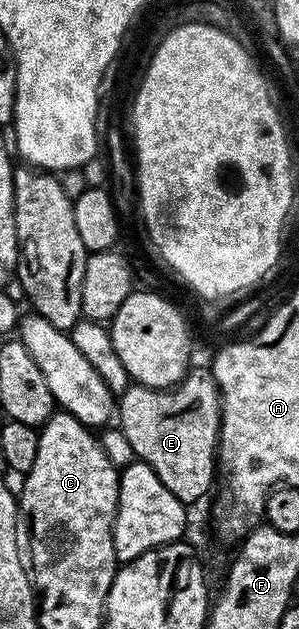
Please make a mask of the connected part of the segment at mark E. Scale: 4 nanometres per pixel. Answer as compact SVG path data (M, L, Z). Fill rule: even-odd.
M195 367L187 372L186 377L180 383L175 384L173 388L149 388L143 384L131 383L130 387L122 391L122 395L116 400L116 424L122 429L124 438L128 438L129 444L132 446L135 457L143 460L148 466L152 466L152 470L156 470L156 478L160 478L160 482L164 482L164 486L168 486L168 490L172 490L172 494L176 494L176 498L180 503L187 506L193 506L197 500L202 500L210 492L210 487L214 484L214 472L216 476L216 457L218 455L218 435L220 434L220 426L222 425L222 396L218 392L218 383L214 381L213 371Z

